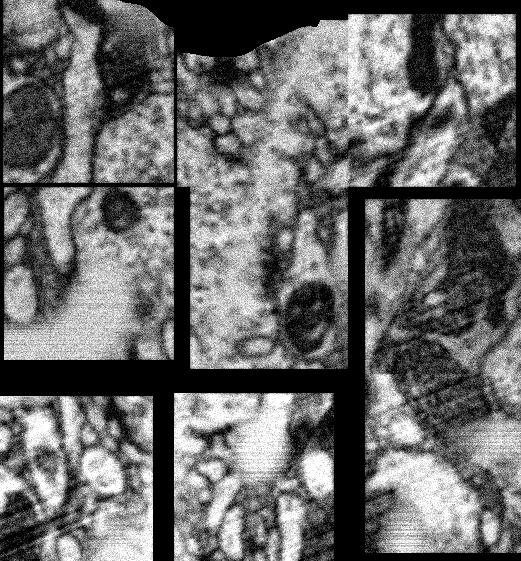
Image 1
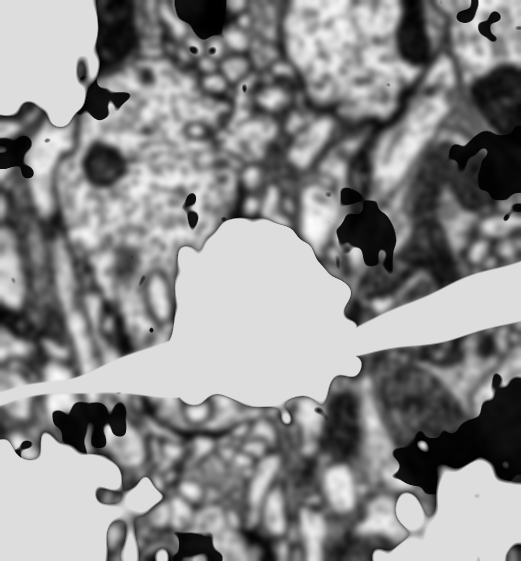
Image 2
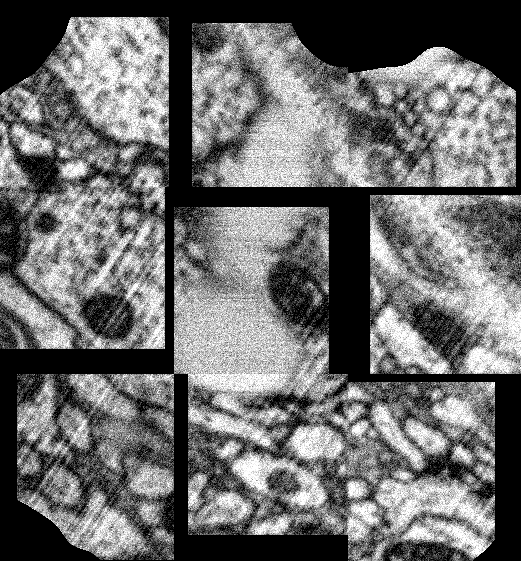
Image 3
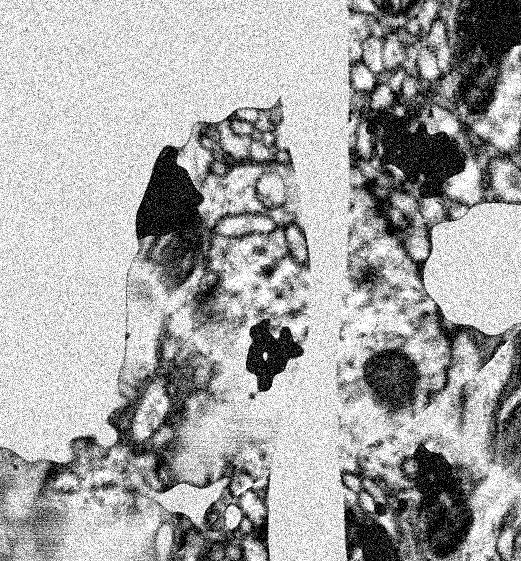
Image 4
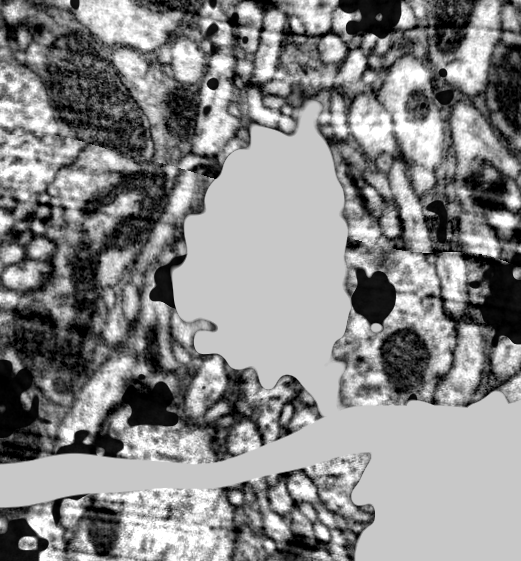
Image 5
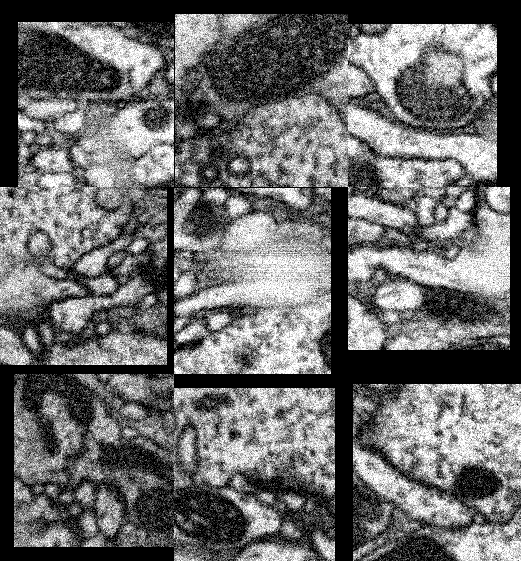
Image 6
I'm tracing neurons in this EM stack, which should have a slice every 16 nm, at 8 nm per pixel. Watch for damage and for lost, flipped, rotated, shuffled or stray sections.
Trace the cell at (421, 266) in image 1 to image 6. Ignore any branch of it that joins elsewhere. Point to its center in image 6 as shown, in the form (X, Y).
(131, 410)

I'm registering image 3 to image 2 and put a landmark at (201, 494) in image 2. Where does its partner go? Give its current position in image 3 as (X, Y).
(363, 484)

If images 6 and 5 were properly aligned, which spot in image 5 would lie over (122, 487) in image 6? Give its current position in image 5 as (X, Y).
(54, 287)

